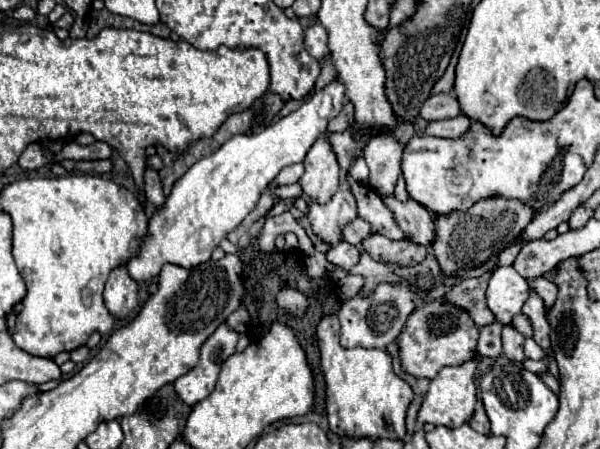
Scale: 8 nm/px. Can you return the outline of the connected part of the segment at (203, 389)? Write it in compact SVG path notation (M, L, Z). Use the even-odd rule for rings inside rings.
M221 324L205 340L205 344L201 348L201 362L199 362L199 366L195 366L185 376L177 378L175 384L173 384L175 392L179 394L179 398L183 398L183 402L193 406L193 404L197 404L199 400L207 398L213 392L215 382L219 378L221 364L225 362L225 358L229 354L235 352L237 338L239 336L233 330L229 330L227 324Z

